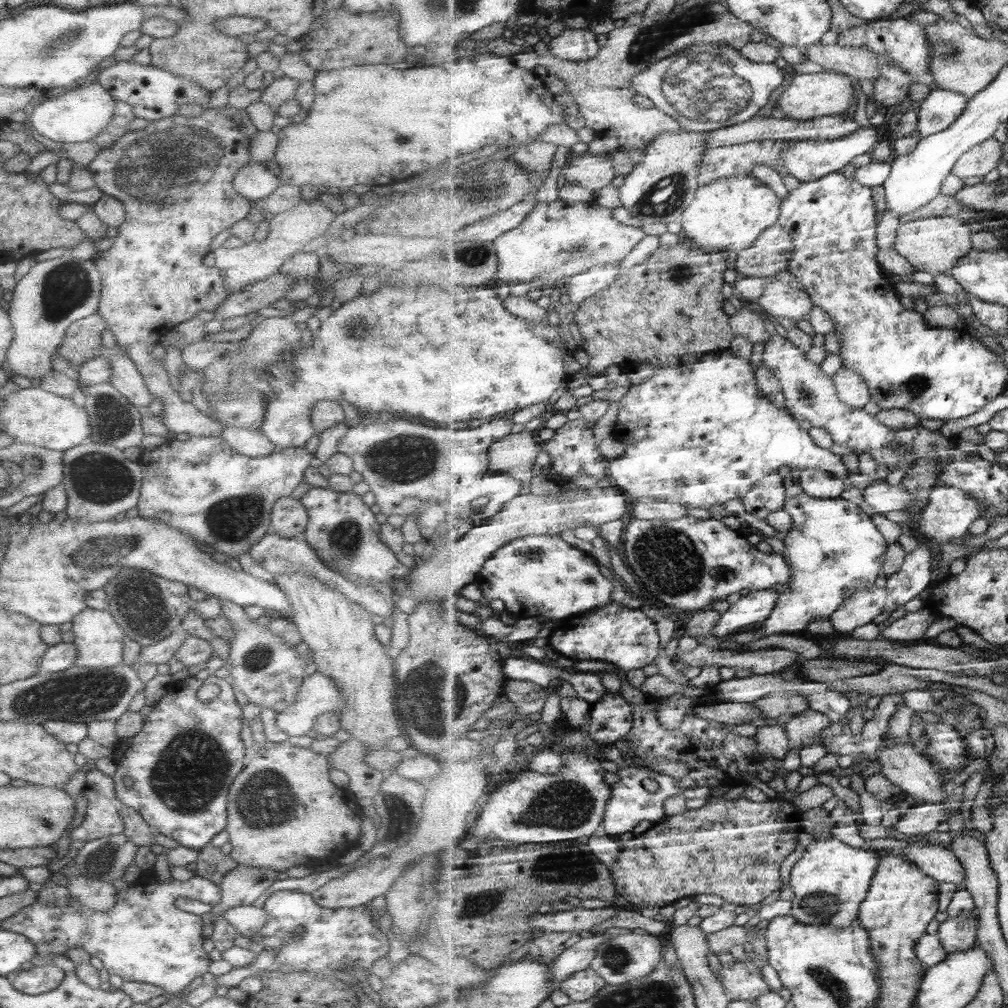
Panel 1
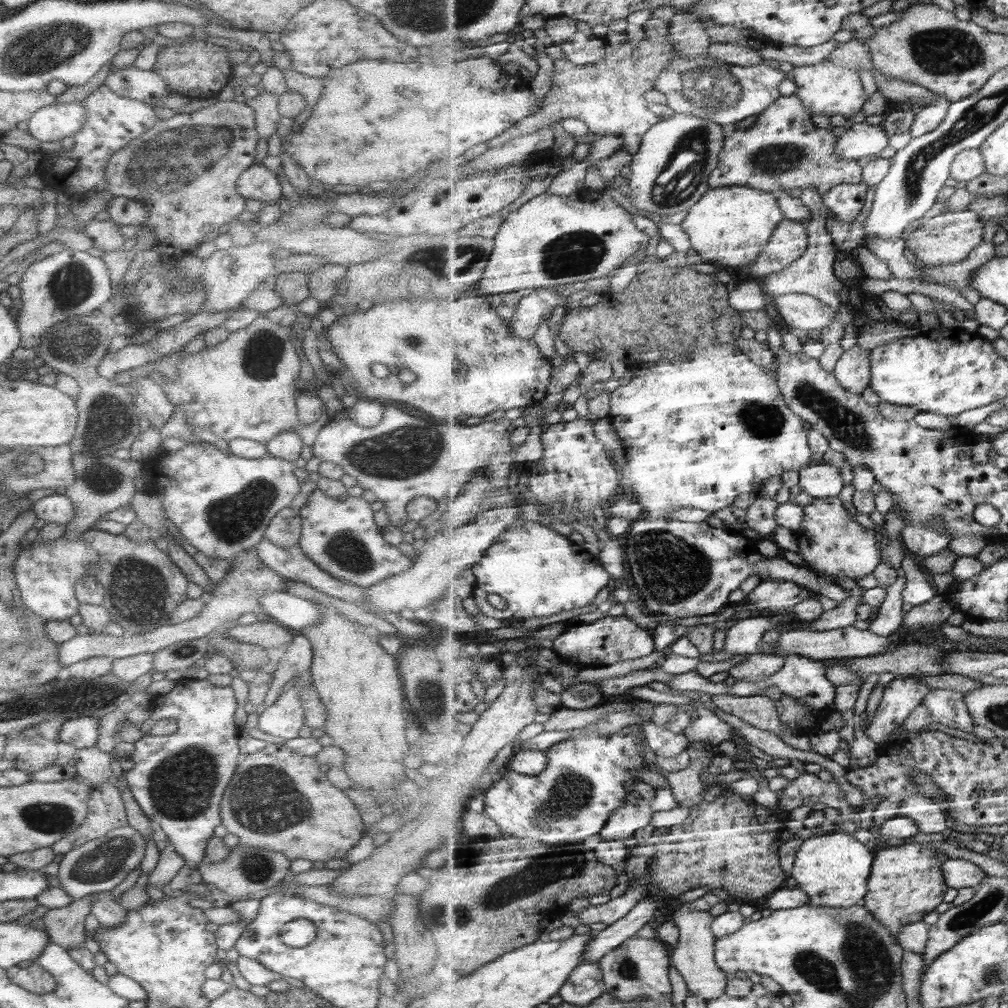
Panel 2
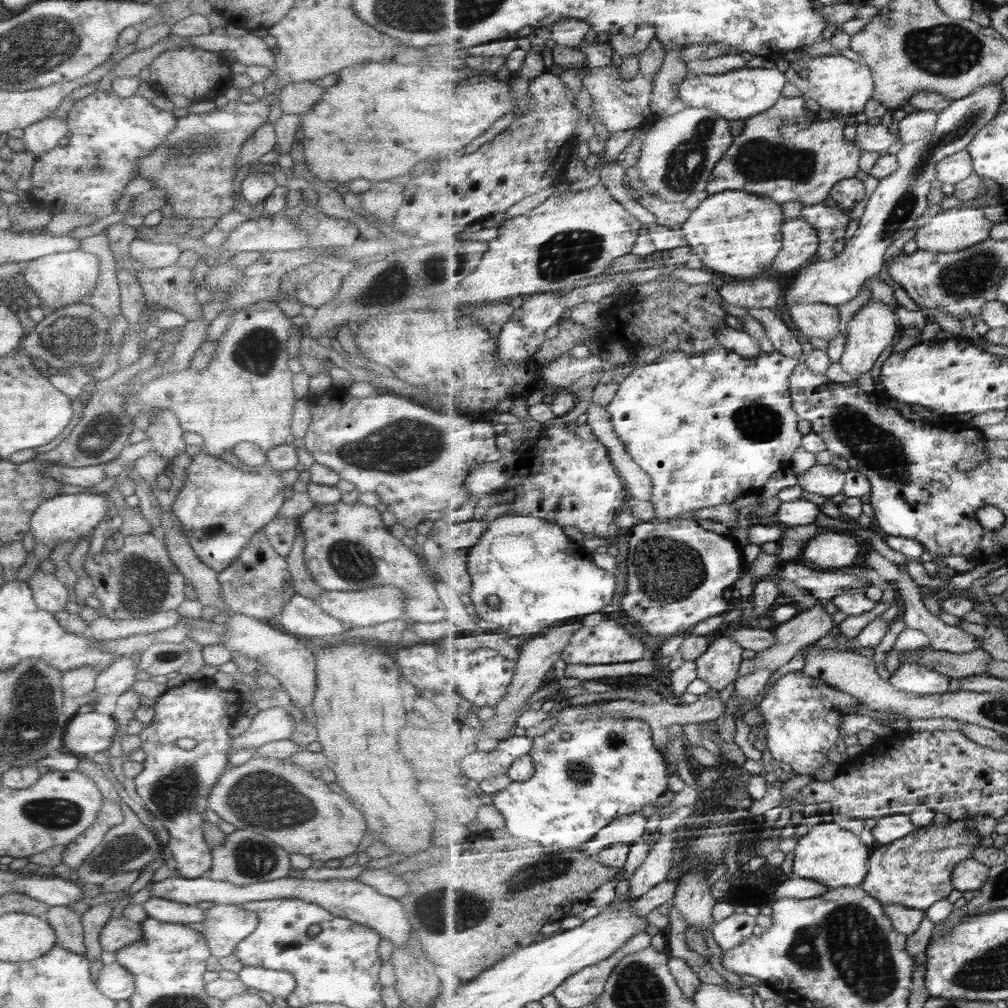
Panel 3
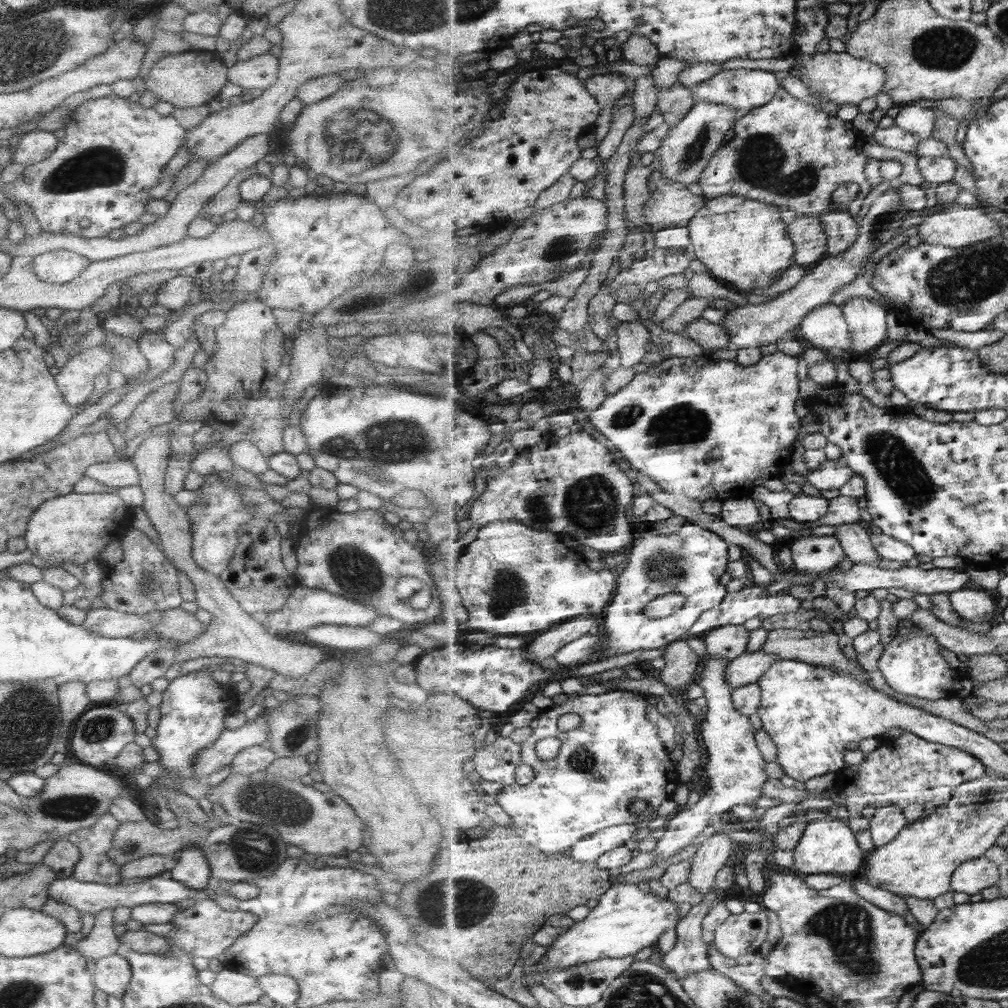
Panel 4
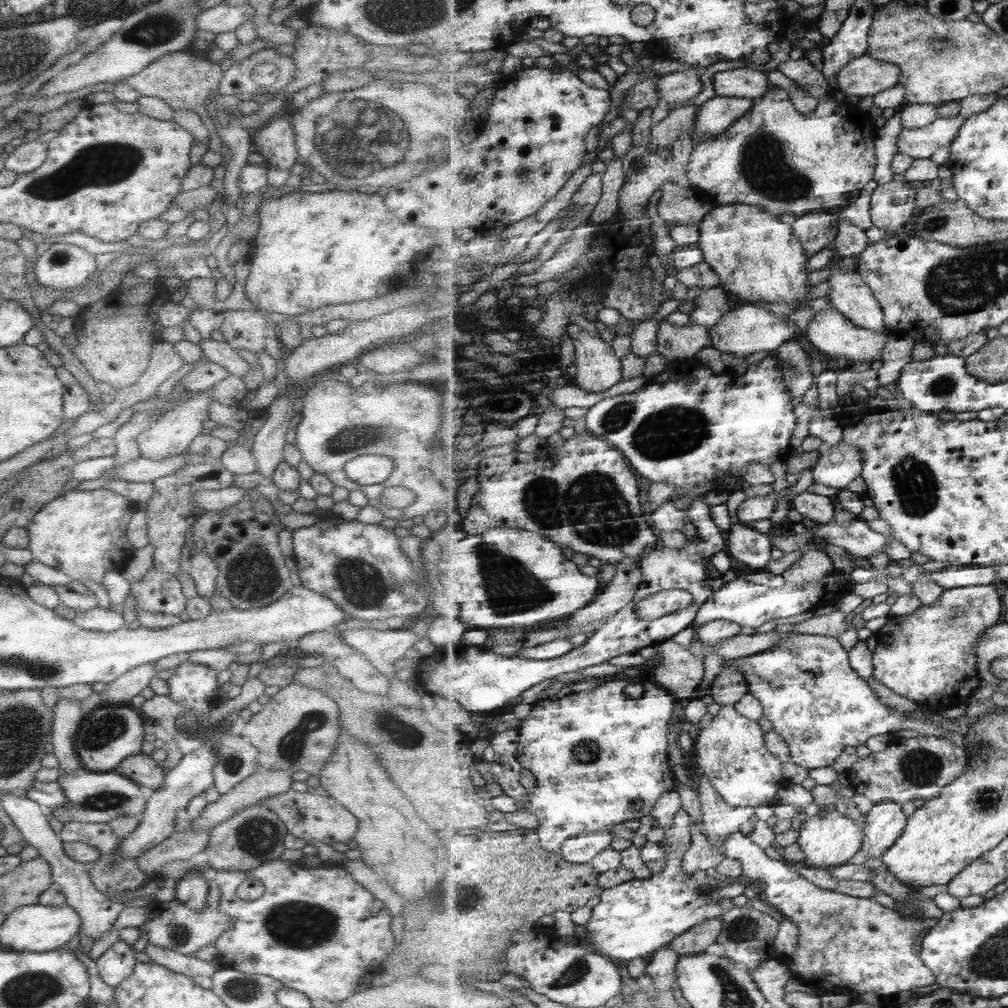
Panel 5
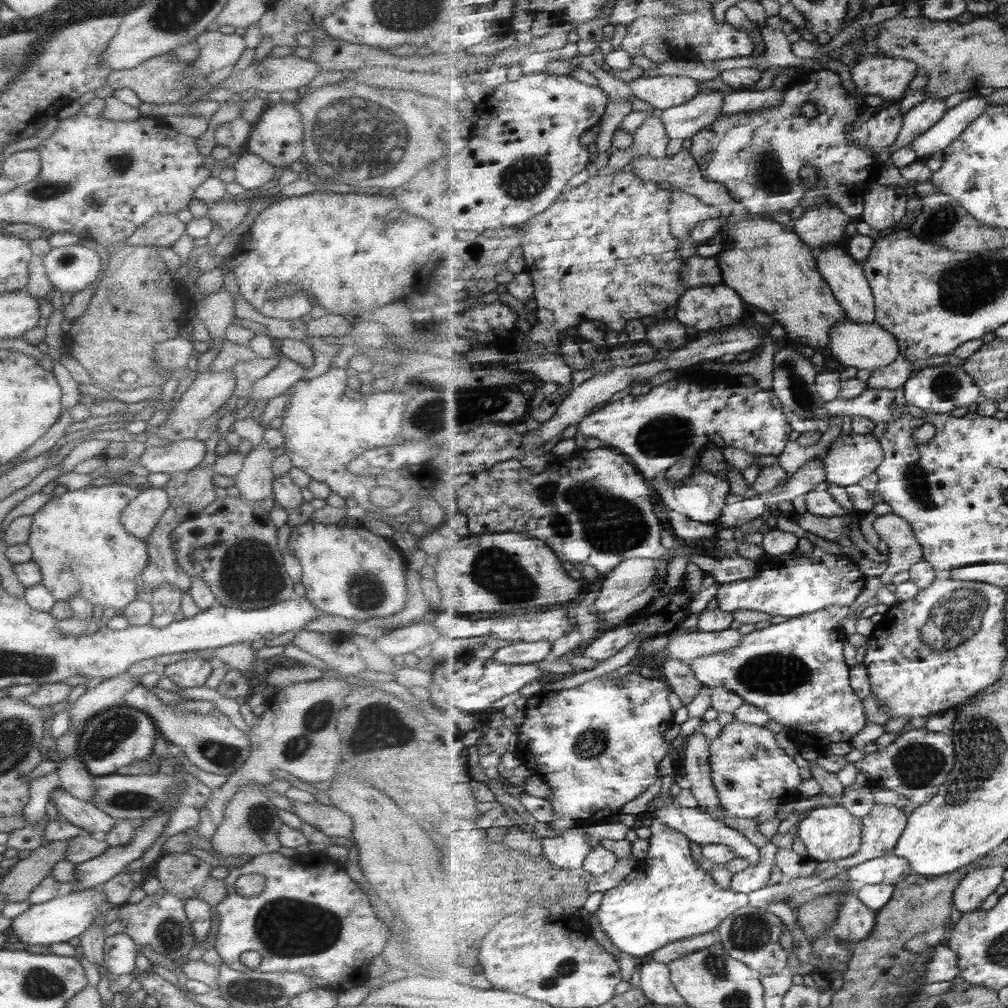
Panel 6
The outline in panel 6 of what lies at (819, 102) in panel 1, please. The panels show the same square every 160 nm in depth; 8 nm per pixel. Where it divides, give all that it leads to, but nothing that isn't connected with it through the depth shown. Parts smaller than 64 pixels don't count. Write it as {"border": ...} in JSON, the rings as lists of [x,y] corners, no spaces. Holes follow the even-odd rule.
{"border":[[[887,54],[869,56],[851,64],[851,68],[851,78],[857,85],[857,91],[860,94],[875,94],[875,96],[886,98],[887,101],[902,100],[910,88],[911,82],[919,75],[919,67],[916,62],[899,57],[889,57]]]}

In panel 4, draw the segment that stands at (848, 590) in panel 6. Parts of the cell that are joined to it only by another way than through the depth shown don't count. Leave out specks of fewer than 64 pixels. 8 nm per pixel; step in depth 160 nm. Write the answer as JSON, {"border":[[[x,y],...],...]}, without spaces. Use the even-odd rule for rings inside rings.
{"border":[[[746,583],[742,589],[736,592],[728,592],[725,600],[715,608],[706,610],[693,626],[690,635],[697,638],[698,634],[707,634],[715,628],[723,628],[728,625],[743,625],[753,618],[763,621],[777,614],[789,614],[789,612],[797,612],[801,608],[801,599],[791,596],[789,592],[779,591],[769,594],[765,587],[753,583]]]}

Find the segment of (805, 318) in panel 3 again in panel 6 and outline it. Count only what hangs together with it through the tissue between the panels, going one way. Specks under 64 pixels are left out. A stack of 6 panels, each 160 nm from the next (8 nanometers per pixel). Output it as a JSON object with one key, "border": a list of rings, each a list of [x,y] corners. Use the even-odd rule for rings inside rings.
{"border":[[[849,319],[840,320],[830,332],[829,350],[845,367],[853,366],[859,370],[879,371],[893,364],[901,353],[898,337],[887,332],[877,323],[858,323]]]}

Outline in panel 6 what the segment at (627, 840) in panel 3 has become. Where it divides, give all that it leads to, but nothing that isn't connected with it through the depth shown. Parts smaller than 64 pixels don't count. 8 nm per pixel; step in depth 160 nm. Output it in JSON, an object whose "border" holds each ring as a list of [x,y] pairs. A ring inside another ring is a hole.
{"border":[[[578,826],[564,830],[557,837],[545,837],[542,840],[547,860],[557,868],[579,869],[584,866],[591,846],[587,834]]]}

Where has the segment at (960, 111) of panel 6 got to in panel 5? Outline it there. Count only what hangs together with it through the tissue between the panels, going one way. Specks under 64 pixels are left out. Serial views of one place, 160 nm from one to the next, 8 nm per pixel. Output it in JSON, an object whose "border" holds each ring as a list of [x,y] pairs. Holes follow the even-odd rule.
{"border":[[[957,114],[956,117],[939,117],[922,129],[904,129],[897,141],[899,151],[914,160],[930,159],[939,148],[952,145],[965,121],[963,115]]]}

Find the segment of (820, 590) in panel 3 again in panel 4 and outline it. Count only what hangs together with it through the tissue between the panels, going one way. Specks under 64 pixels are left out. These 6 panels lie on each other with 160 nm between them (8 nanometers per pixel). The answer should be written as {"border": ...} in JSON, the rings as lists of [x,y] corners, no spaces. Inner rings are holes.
{"border":[[[853,564],[847,571],[843,569],[835,569],[831,576],[825,576],[825,583],[834,581],[837,587],[845,589],[847,592],[856,593],[857,591],[872,591],[877,588],[900,588],[914,593],[935,594],[935,593],[950,593],[963,590],[965,584],[972,581],[971,575],[964,568],[937,568],[923,570],[917,566],[904,566],[899,569],[883,569],[876,566],[866,564]]]}

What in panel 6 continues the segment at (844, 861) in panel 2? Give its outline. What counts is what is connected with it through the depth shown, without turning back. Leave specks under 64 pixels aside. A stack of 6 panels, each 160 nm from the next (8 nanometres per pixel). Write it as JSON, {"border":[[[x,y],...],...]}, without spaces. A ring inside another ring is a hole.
{"border":[[[842,804],[831,807],[817,806],[808,811],[797,824],[797,837],[806,848],[814,862],[838,861],[853,857],[862,846],[863,819],[855,816]]]}

